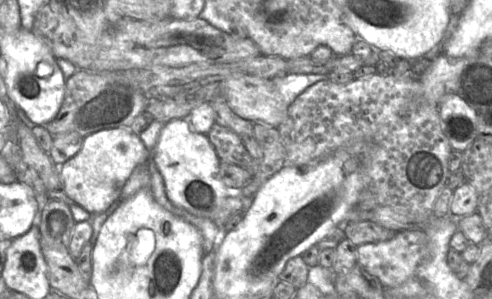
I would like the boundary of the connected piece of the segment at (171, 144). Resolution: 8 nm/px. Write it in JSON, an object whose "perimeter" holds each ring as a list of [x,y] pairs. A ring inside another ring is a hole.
{"perimeter":[[[183,119],[171,120],[160,132],[153,159],[174,205],[196,216],[214,218],[227,197],[227,186],[219,177],[220,158],[205,134],[194,131]]]}

